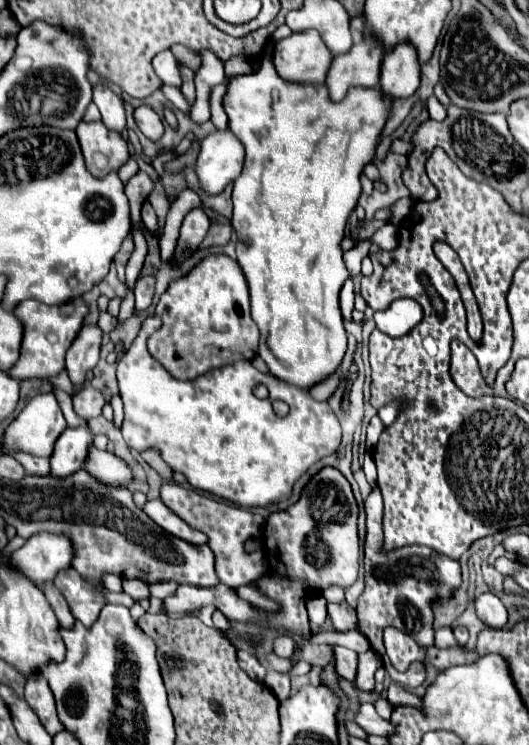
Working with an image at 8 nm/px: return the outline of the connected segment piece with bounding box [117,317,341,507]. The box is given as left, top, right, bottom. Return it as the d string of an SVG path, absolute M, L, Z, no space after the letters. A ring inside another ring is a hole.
M147 317L133 345L117 363L119 393L125 405L125 421L121 427L127 445L139 453L147 449L157 449L163 461L173 469L183 473L197 491L209 491L221 499L233 501L235 505L255 507L271 505L287 499L291 495L293 483L305 473L313 463L331 455L341 443L341 427L337 415L323 401L315 401L305 389L289 385L275 379L273 375L259 373L251 361L235 361L219 369L211 369L191 381L181 381L169 375L165 367L147 349L147 339L161 327L159 317ZM263 383L269 389L269 399L257 399L253 387ZM281 399L289 405L287 417L279 419L273 413L271 403Z

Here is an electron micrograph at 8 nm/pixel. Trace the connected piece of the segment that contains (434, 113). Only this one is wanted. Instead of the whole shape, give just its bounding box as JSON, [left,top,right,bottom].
[427,95,447,121]

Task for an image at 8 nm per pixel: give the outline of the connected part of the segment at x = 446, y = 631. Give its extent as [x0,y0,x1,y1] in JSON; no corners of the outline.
[435,627,457,647]

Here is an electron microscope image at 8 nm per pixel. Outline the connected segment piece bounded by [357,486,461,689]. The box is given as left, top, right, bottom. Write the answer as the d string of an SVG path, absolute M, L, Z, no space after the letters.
M378 486L373 487L371 495L365 499L367 509L367 539L365 539L365 593L357 601L359 631L369 639L371 649L375 649L389 677L407 687L415 689L425 681L423 663L411 663L405 673L399 673L385 655L383 629L393 625L407 635L411 635L419 645L433 645L433 613L431 601L451 595L461 585L459 563L451 557L439 555L425 545L409 545L385 551L383 549L383 499Z

